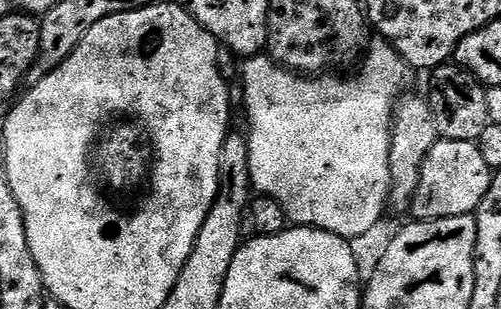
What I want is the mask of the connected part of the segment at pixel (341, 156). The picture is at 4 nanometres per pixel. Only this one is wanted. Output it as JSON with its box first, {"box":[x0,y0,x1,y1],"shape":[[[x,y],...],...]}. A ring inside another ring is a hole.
{"box":[240,41,410,241],"shape":[[[387,41],[367,48],[360,72],[349,79],[339,79],[336,73],[321,73],[309,77],[275,63],[267,53],[243,60],[240,79],[244,82],[244,107],[248,110],[248,148],[250,177],[259,194],[269,195],[286,213],[289,224],[316,227],[349,241],[368,235],[380,223],[388,207],[390,185],[390,145],[392,116],[396,104],[405,94],[410,68]]]}

